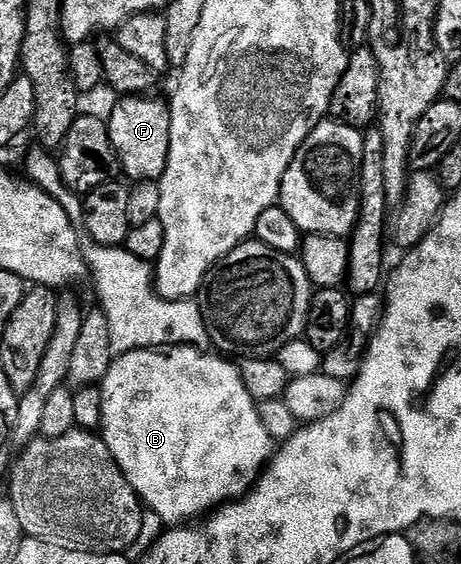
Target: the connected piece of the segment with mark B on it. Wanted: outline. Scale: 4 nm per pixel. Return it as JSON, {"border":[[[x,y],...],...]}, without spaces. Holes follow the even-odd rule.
{"border":[[[171,346],[160,350],[132,350],[130,354],[114,357],[105,374],[105,379],[99,383],[102,394],[102,418],[99,434],[105,439],[107,448],[111,450],[111,455],[118,462],[127,484],[131,484],[131,488],[141,499],[142,507],[148,513],[150,510],[159,521],[166,522],[164,525],[169,528],[192,523],[224,503],[244,498],[253,489],[257,479],[261,477],[261,471],[265,469],[269,459],[275,453],[273,437],[267,432],[267,428],[263,428],[258,403],[254,402],[253,397],[247,392],[241,379],[240,369],[228,357],[218,356],[216,353],[213,353],[214,355],[205,353],[209,352],[196,346]],[[165,481],[173,482],[170,484],[169,490],[149,490],[149,486],[155,485],[156,482]]]}

